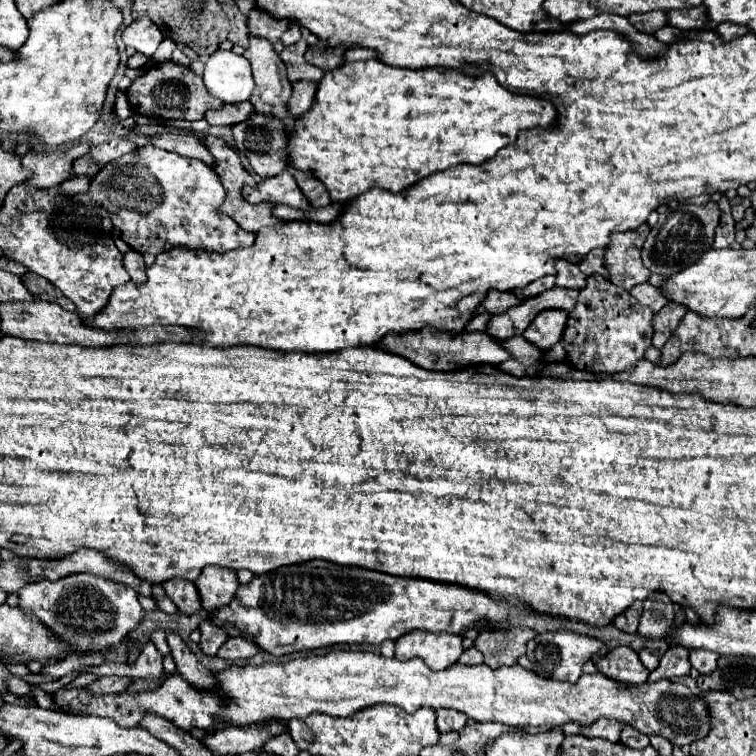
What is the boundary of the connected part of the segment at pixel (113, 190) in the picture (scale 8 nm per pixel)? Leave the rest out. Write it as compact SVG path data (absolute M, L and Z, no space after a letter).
M147 146L127 156L123 164L127 168L119 168L121 164L117 162L105 166L91 180L89 192L93 200L109 212L121 240L133 250L157 256L175 246L207 252L227 252L253 246L255 234L241 230L231 216L219 210L227 192L219 174L205 162L157 146Z

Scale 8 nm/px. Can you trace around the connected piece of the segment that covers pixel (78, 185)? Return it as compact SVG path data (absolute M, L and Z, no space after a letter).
M81 176L81 178L69 178L61 184L61 194L79 194L79 192L87 192L89 188L89 178Z

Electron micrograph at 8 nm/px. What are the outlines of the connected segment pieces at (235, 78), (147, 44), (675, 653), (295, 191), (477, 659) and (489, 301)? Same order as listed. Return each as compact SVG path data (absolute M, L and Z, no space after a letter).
M217 50L211 54L205 62L203 80L209 94L227 104L247 102L255 88L249 60L231 50Z
M139 18L139 20L133 20L121 32L121 38L123 38L125 46L131 46L145 56L153 56L153 52L157 50L157 46L163 40L163 34L157 28L157 24L153 24L149 18Z
M669 646L669 650L661 658L659 668L650 672L648 683L655 683L663 678L685 676L685 674L689 674L689 670L691 670L691 664L689 664L689 648Z
M285 170L273 178L261 180L257 184L257 188L249 188L245 186L243 190L245 200L249 202L271 202L271 204L289 204L293 208L301 208L301 210L309 210L311 204L305 198L305 194L301 192L301 188L297 186L297 182L293 180L293 176Z
M469 648L461 654L461 664L483 664L483 654L477 648Z
M491 290L487 292L487 296L483 298L481 306L489 312L489 314L503 314L505 310L509 310L511 306L517 306L521 302L519 296L511 294L511 292L499 292L499 290Z

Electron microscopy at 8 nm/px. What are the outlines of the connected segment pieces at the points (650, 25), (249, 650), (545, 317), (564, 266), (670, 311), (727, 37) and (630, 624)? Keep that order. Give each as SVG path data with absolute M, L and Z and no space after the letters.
M653 10L653 12L643 12L643 14L631 14L627 16L629 22L639 30L639 32L645 32L645 34L653 34L657 28L665 26L667 24L667 16L665 12L661 10Z
M237 636L237 638L229 638L217 652L217 656L225 658L225 660L239 660L239 658L251 658L259 652L261 648L249 640L249 638L243 638L243 636Z
M543 310L539 316L529 324L529 328L523 332L523 336L539 346L541 350L549 350L553 344L557 344L563 338L567 316L563 310Z
M561 258L561 260L555 260L555 268L557 268L557 274L555 274L557 286L563 286L563 288L583 288L585 286L585 274L579 270L577 264Z
M669 302L667 306L663 306L653 322L655 322L655 338L653 338L653 346L655 348L663 348L665 342L671 338L671 334L677 330L679 322L683 320L683 316L689 312L689 308L685 308L685 304L677 304L677 302Z
M721 24L719 28L717 28L717 34L725 40L725 42L731 42L731 40L735 40L735 38L741 38L741 36L745 36L749 30L747 28L741 28L739 24Z
M633 602L633 606L629 606L623 614L619 614L613 624L625 632L637 632L637 626L639 626L639 616L643 612L643 602Z

